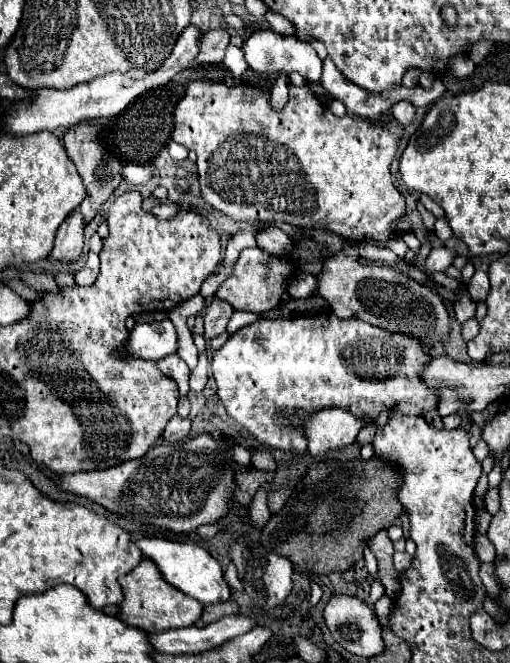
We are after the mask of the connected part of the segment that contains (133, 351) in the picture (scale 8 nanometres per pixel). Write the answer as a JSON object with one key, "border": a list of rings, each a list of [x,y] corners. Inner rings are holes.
{"border":[[[170,319],[154,321],[154,323],[142,323],[134,325],[122,345],[122,349],[116,349],[118,359],[126,357],[138,357],[148,361],[158,361],[170,353],[176,353],[176,329],[172,327]]]}

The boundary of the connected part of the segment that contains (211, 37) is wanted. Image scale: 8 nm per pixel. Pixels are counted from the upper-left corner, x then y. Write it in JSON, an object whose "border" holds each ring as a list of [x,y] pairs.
{"border":[[[214,29],[202,35],[200,39],[200,51],[194,59],[194,65],[218,65],[224,57],[224,51],[228,47],[230,33],[226,29]]]}

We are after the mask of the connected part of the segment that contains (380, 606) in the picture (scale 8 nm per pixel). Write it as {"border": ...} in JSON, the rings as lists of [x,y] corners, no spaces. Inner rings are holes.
{"border":[[[384,594],[378,601],[376,601],[375,605],[376,615],[380,621],[382,627],[388,627],[388,615],[390,609],[393,607],[392,599],[387,595]]]}

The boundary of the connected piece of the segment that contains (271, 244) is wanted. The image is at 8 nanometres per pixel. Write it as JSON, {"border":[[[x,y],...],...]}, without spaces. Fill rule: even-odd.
{"border":[[[268,229],[262,233],[256,233],[256,239],[258,239],[256,243],[258,243],[258,247],[262,247],[262,251],[266,251],[270,255],[278,255],[278,257],[286,255],[286,251],[292,243],[288,239],[288,235],[280,229]]]}

